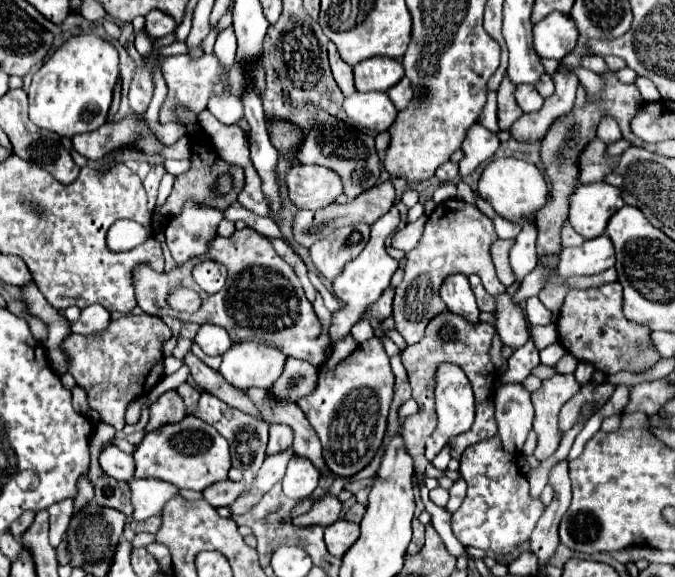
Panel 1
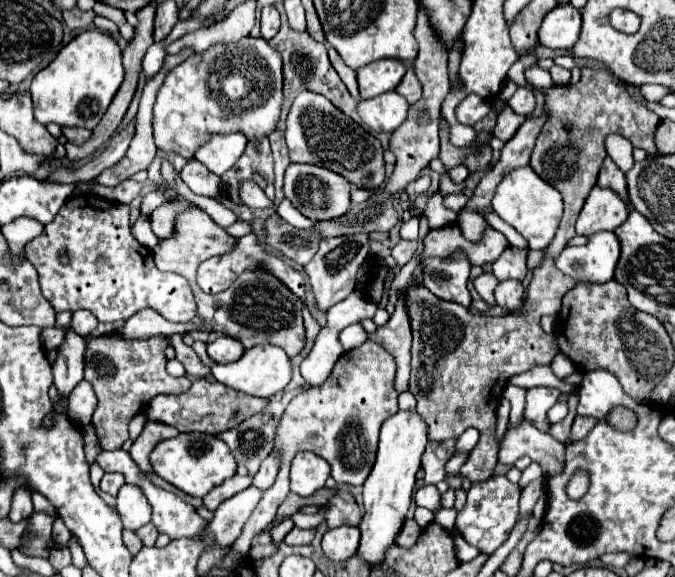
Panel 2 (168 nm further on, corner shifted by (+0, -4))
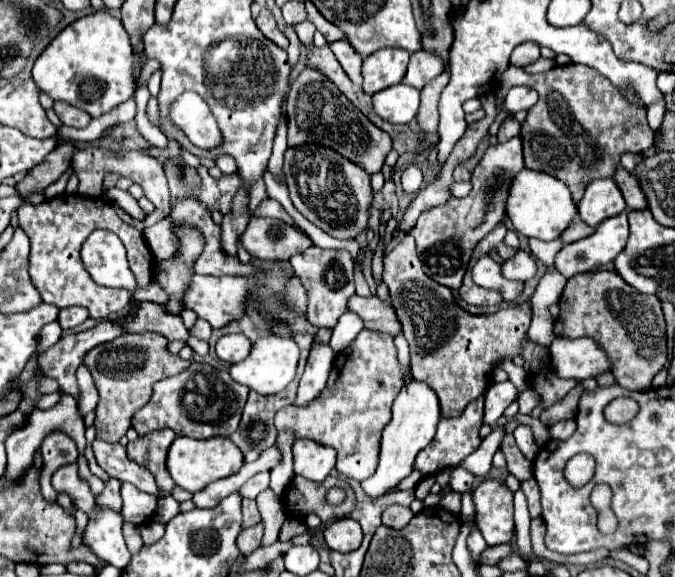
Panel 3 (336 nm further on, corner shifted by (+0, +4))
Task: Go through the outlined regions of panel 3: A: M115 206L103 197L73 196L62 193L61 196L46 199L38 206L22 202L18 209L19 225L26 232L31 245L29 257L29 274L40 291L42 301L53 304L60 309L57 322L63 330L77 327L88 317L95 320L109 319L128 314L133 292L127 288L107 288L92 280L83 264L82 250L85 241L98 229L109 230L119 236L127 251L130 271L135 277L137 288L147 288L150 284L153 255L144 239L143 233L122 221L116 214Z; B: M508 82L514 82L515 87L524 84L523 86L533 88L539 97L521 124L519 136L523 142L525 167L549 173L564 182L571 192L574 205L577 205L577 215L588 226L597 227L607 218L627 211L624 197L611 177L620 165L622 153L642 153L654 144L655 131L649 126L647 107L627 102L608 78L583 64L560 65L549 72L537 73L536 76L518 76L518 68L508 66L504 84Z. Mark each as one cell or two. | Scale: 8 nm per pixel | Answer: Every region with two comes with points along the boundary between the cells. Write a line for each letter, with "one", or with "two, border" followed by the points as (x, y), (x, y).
A: two, border (60, 309), (70, 305), (81, 305), (87, 310), (89, 316)
B: two, border (610, 177), (600, 177), (591, 181), (584, 188), (583, 196), (577, 205)

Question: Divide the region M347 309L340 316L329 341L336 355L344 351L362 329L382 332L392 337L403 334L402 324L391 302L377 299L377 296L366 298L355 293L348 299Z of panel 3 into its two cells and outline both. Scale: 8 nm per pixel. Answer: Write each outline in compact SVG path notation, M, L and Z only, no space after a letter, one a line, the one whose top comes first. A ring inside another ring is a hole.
M355 293L348 299L347 309L360 316L364 329L382 332L392 337L403 334L402 324L391 302L377 299L377 296L366 298Z
M349 310L344 312L334 327L329 341L335 354L344 351L362 329L364 329L363 320L360 319L358 314Z

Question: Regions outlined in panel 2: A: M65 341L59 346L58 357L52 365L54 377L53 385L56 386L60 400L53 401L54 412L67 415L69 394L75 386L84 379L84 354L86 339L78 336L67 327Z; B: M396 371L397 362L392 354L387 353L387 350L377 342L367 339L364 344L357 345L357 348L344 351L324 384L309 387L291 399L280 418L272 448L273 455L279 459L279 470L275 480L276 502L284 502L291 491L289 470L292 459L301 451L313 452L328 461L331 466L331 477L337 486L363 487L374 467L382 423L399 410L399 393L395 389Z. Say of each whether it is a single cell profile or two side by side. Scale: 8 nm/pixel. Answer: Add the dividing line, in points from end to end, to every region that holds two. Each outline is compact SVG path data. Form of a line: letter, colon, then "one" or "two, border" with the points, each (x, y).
A: one
B: one

